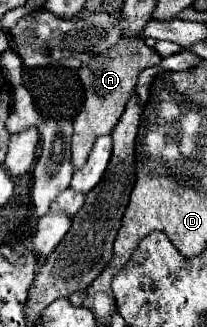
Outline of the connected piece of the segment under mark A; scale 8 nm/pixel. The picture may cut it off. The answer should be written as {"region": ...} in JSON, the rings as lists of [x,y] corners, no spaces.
{"region":[[[119,39],[119,43],[105,55],[93,57],[87,65],[79,69],[79,79],[85,87],[85,103],[81,113],[73,121],[73,139],[71,139],[71,161],[75,171],[81,169],[89,157],[89,151],[99,135],[109,135],[113,127],[117,125],[119,117],[125,111],[125,105],[137,85],[139,73],[147,67],[153,67],[161,61],[161,57],[155,53],[155,49],[147,47],[143,39],[125,41]]]}

